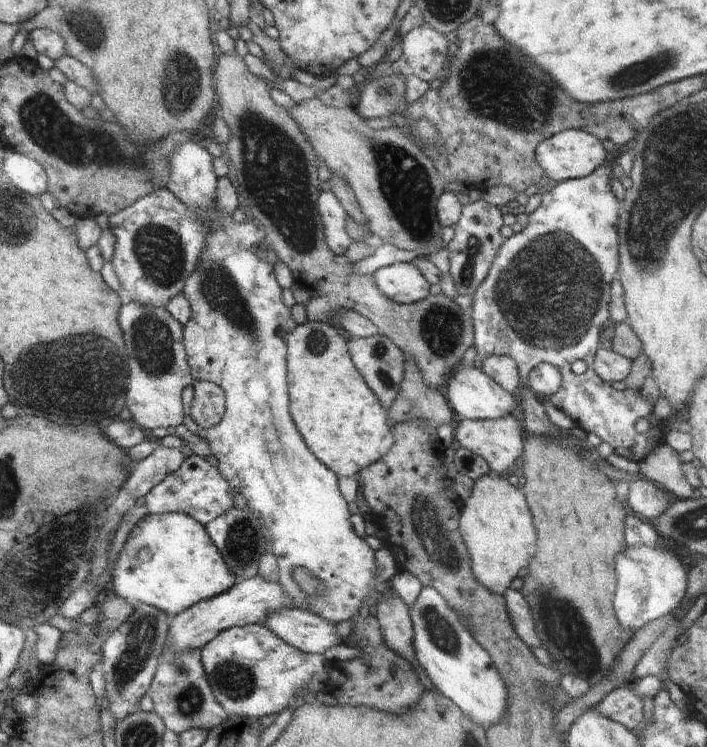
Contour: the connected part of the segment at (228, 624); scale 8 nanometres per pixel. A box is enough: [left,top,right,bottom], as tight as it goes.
[167,574,292,650]

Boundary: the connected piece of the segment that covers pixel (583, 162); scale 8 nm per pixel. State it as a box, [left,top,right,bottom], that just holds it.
[536,129,609,184]

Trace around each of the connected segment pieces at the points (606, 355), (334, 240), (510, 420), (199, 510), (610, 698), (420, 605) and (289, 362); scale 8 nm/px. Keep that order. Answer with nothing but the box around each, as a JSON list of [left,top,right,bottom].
[[594,348,634,383],[316,186,352,254],[453,412,526,476],[144,455,234,526],[594,681,644,731],[409,586,508,726],[285,320,393,478]]

